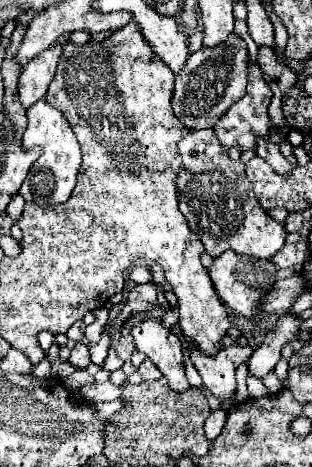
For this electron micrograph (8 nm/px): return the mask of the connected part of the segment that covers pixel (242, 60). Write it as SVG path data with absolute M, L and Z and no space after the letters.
M234 32L226 44L214 48L202 48L186 60L186 68L174 80L172 110L186 124L188 130L214 128L214 124L226 114L226 110L246 92L248 84L248 48L246 42Z

